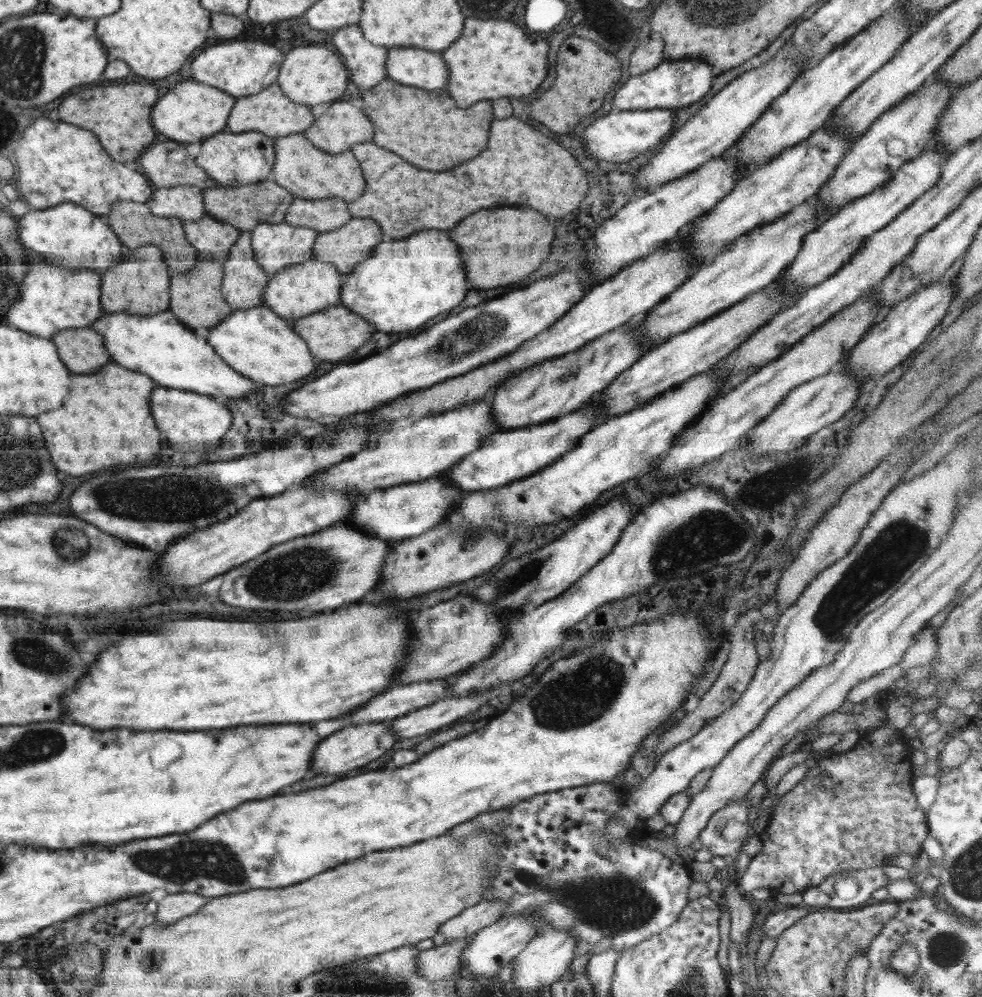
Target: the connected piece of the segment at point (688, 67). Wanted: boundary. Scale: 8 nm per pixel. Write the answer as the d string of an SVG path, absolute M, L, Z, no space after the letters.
M682 60L662 62L652 71L631 76L616 92L612 108L614 110L624 110L624 108L684 109L705 98L715 77L716 74L712 72L712 66L704 64L704 62L682 62Z

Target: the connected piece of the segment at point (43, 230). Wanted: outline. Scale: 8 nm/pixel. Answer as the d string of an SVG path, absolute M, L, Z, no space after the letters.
M66 201L46 210L31 209L19 219L20 240L23 240L24 246L32 249L35 257L51 264L68 269L89 269L103 274L121 262L122 244L116 238L117 233L83 205Z

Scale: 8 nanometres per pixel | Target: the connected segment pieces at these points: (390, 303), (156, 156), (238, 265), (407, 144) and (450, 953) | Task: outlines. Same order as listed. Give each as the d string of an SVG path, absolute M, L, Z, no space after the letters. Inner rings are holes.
M424 230L404 240L377 244L364 262L344 276L340 304L366 318L380 332L404 332L456 308L468 292L466 286L456 244L442 230Z
M170 140L152 145L140 164L145 175L159 188L192 185L201 189L214 188L218 185L205 170L202 170L192 158L186 145Z
M242 231L236 244L229 250L229 259L223 264L221 292L234 311L263 305L263 290L269 277L255 261L251 247L251 231Z
M390 78L369 88L363 98L365 105L362 111L368 114L376 128L372 142L402 156L418 168L440 172L444 168L460 166L478 156L488 144L488 130L494 120L490 100L480 100L480 104L460 110L454 106L452 98L440 92L426 92ZM366 104L370 104L370 108L366 108Z
M469 934L464 938L449 940L439 947L421 950L417 960L417 972L424 980L456 978L462 970L459 956L474 935Z

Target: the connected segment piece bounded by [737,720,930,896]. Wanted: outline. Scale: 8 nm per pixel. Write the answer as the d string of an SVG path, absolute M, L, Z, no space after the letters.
M885 720L872 732L866 732L853 749L844 753L833 752L830 757L817 761L791 792L777 800L768 825L758 835L763 844L761 854L750 861L737 881L742 894L748 896L756 888L766 888L773 893L801 894L808 888L816 888L830 875L883 867L892 856L914 856L922 850L922 842L930 834L930 829L926 810L918 806L912 791L915 780L912 777L910 746L901 737L901 731L892 729L888 723Z

